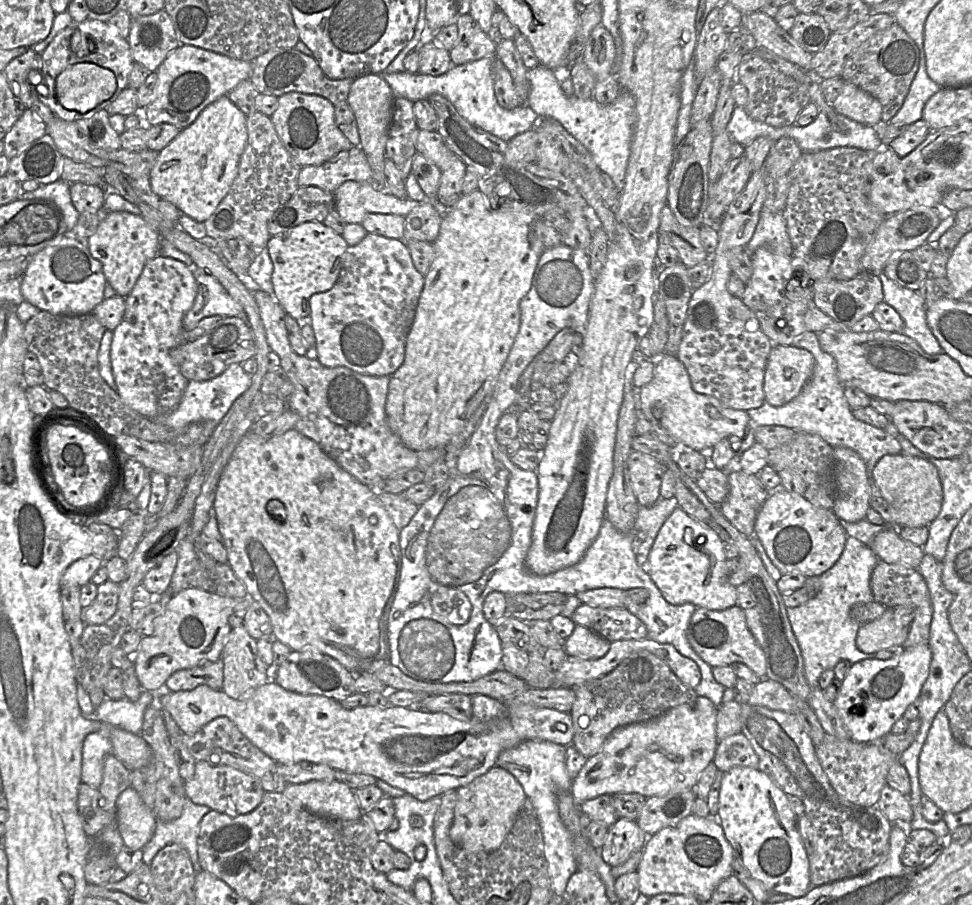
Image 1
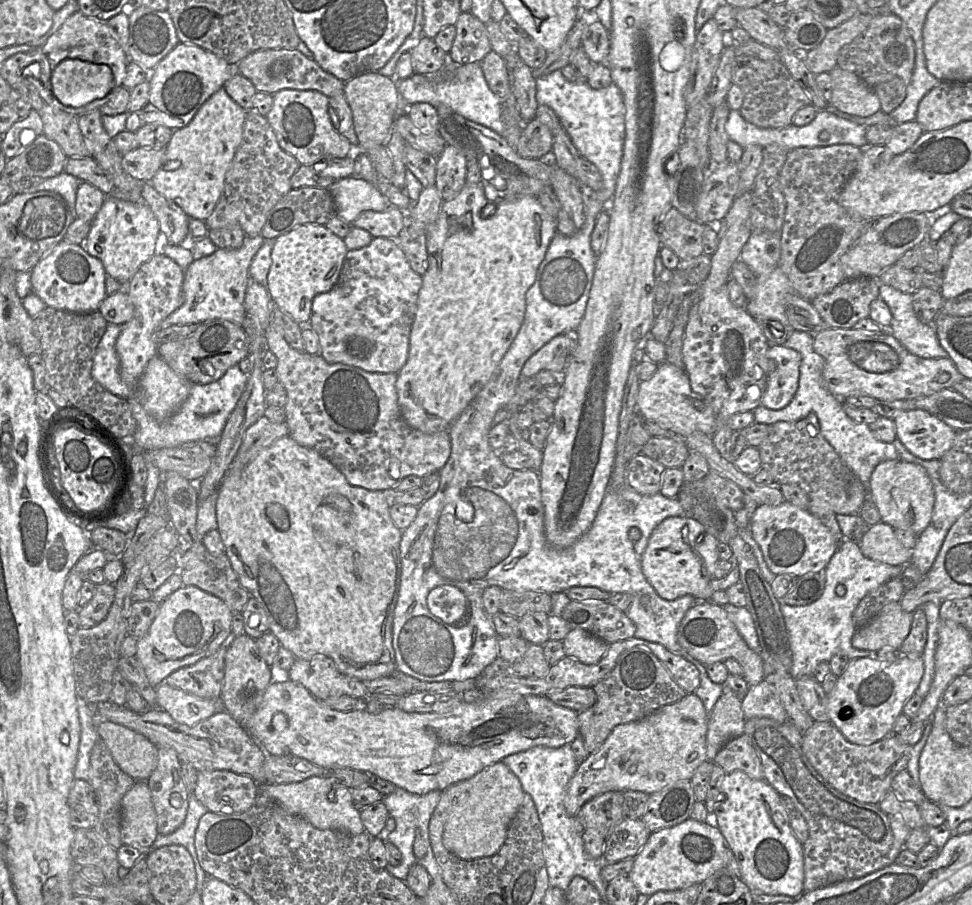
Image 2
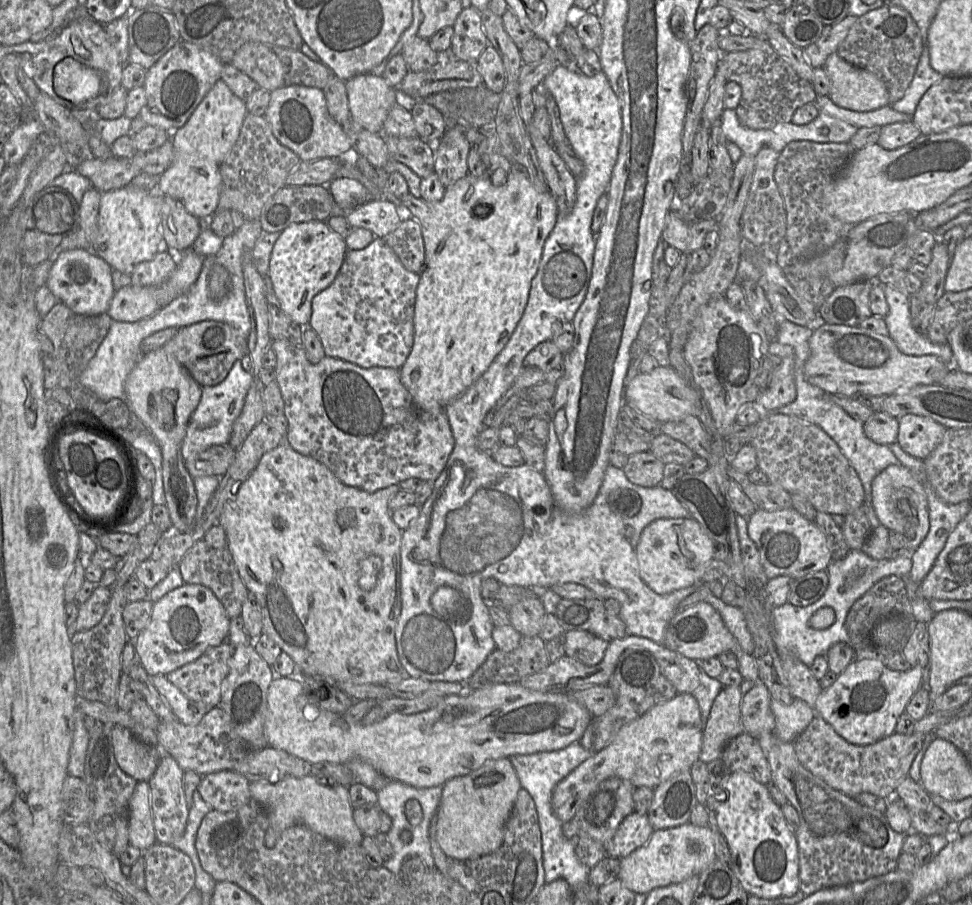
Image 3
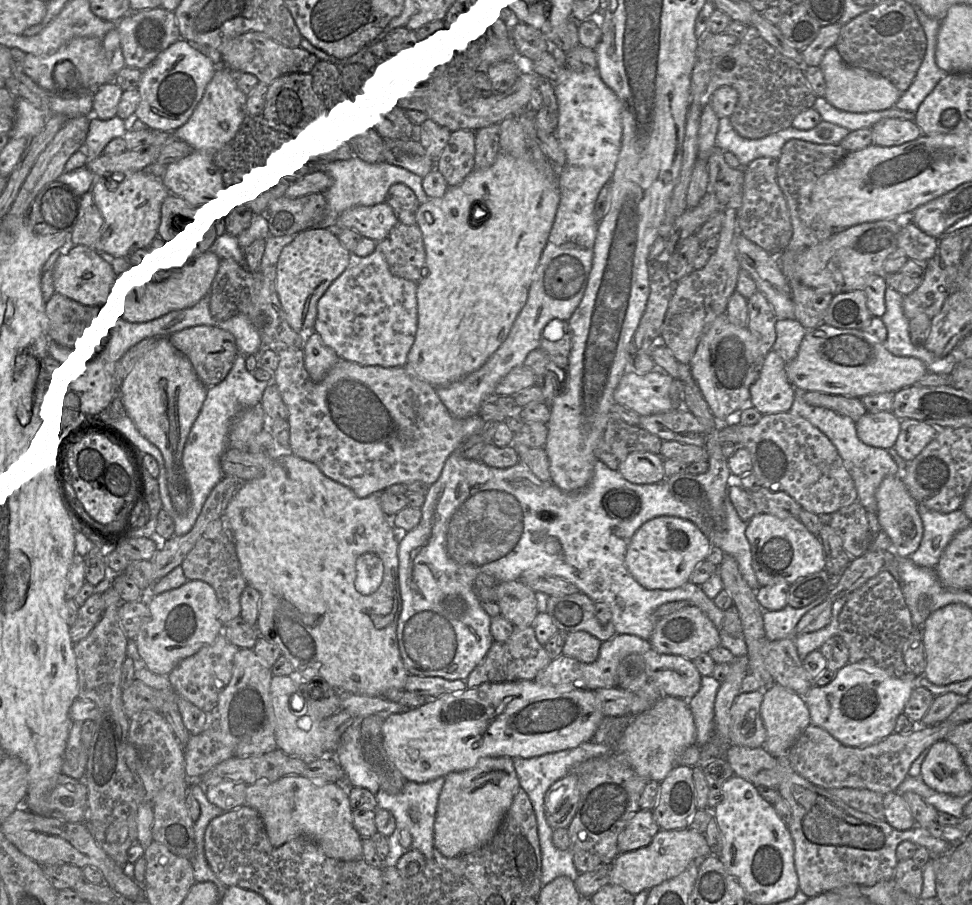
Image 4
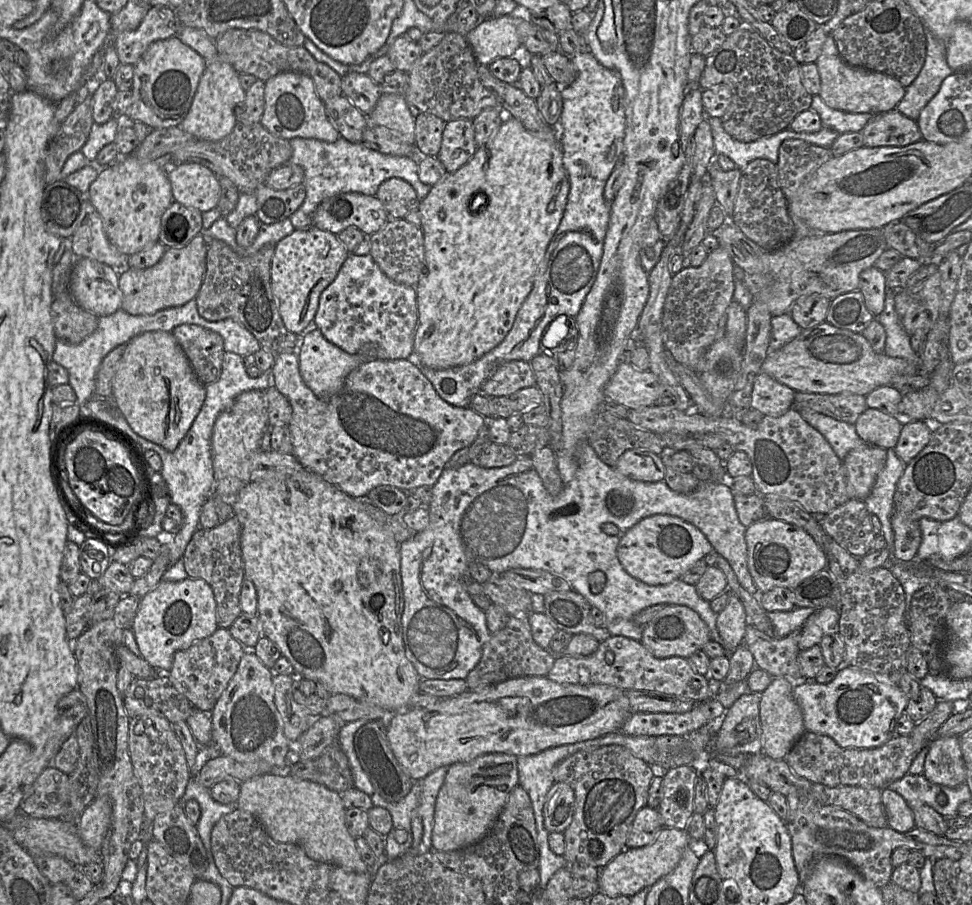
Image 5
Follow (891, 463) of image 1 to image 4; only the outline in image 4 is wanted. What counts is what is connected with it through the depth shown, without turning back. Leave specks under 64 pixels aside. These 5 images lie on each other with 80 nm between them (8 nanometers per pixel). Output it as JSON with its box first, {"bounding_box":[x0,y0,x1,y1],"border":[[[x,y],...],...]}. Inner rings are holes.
{"bounding_box":[875,475,923,559],"border":[[[900,475],[884,478],[876,491],[875,497],[880,530],[888,535],[892,542],[893,551],[900,559],[910,558],[920,546],[923,537],[923,524],[918,504],[910,496]]]}

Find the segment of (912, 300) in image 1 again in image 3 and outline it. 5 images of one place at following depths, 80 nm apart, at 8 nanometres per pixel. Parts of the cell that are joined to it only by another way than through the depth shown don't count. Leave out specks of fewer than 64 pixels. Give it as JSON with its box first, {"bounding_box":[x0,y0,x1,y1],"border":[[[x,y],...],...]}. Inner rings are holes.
{"bounding_box":[882,285,955,367],"border":[[[882,285],[889,312],[884,317],[888,336],[899,351],[911,356],[935,355],[948,367],[955,365],[953,352],[948,344],[935,344],[927,335],[918,332],[912,325],[910,297],[890,286]]]}

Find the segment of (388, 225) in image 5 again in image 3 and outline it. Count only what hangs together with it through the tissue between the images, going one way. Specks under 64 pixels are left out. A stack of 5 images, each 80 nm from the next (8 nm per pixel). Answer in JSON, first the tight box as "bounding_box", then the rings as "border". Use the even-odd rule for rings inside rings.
{"bounding_box":[383,219,425,274],"border":[[[415,219],[403,220],[398,227],[383,237],[408,271],[420,274],[425,266],[425,249],[420,223]]]}

